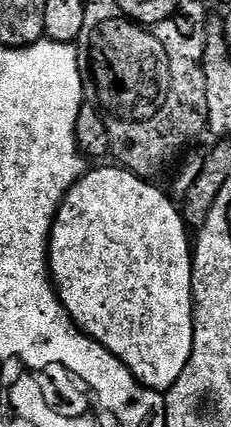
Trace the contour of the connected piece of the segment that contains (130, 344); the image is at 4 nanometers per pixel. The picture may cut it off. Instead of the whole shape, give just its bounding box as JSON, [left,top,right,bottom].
[49,164,195,392]

